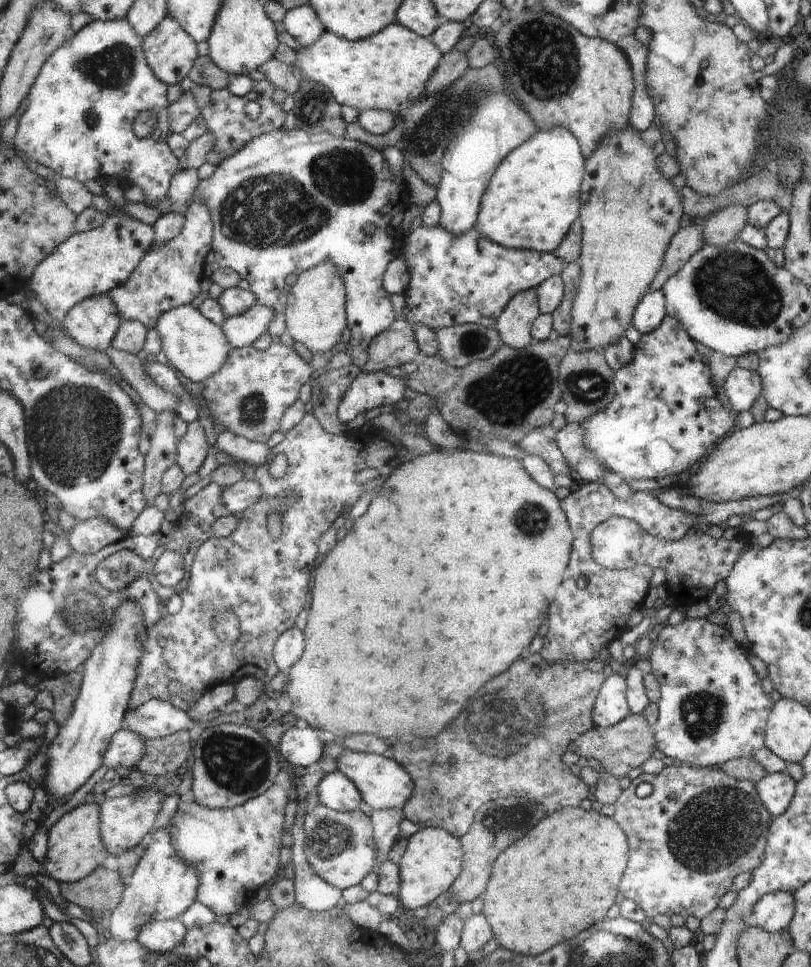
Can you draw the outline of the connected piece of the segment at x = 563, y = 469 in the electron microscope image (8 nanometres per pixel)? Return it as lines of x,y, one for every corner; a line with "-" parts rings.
534,429
532,432
529,432
524,439
518,442
519,449
524,451
525,454
538,455
546,462
552,463
552,470
554,476
556,476
556,486
573,488
576,485
575,478
570,478
570,475
574,475
573,471
567,465
556,441
548,438
542,432
542,429

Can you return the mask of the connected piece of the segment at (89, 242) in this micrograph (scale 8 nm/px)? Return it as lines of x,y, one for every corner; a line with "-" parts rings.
124,210
115,211
97,229
76,233
37,268
30,288
62,323
73,308
90,297
106,295
129,282
147,252
154,247
155,225
145,224

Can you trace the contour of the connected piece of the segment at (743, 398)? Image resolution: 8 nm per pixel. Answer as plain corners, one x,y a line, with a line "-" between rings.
736,366
728,375
723,388
736,412
750,410
761,394
761,376
757,370
749,371

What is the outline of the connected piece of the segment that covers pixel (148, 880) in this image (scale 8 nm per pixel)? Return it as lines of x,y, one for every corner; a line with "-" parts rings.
170,828
156,830
147,844
146,854
127,885
122,904
113,911
110,927
106,932
110,937
121,941
138,940
145,926
154,921
182,918
197,901
201,887
198,871
175,848

